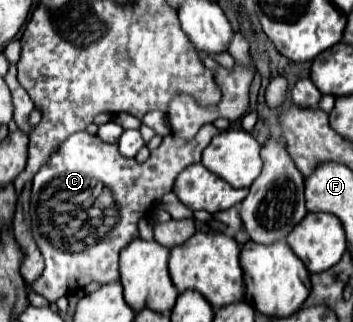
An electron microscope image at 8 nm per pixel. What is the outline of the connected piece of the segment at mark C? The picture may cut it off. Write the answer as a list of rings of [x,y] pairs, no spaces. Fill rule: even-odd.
[[[206,123],[192,141],[166,135],[162,145],[154,149],[150,159],[142,165],[136,163],[136,159],[122,157],[118,145],[106,145],[96,135],[70,135],[32,181],[32,235],[46,259],[46,269],[42,277],[32,283],[32,289],[54,303],[62,295],[86,287],[92,281],[100,285],[120,281],[118,253],[138,237],[138,219],[144,217],[154,201],[172,191],[174,179],[188,165],[200,163],[202,151],[218,133],[222,131]],[[106,193],[110,193],[112,203],[104,203]]]

